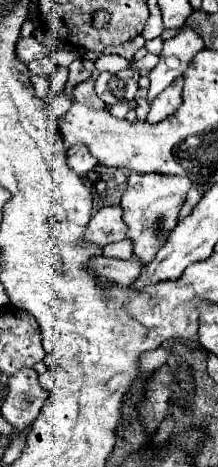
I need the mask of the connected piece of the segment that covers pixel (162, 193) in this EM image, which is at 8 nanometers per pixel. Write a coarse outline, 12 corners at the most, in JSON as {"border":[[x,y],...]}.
{"border":[[130,172],[122,194],[134,256],[154,260],[192,180]]}

